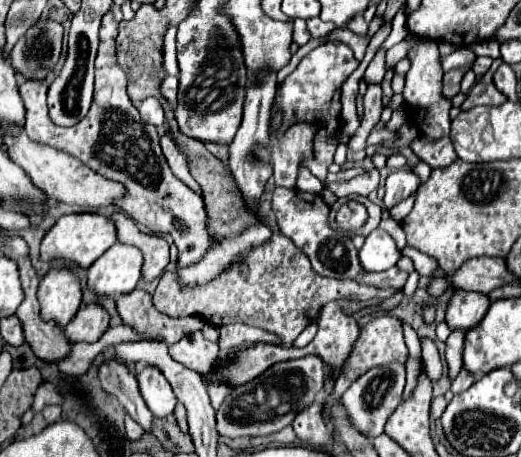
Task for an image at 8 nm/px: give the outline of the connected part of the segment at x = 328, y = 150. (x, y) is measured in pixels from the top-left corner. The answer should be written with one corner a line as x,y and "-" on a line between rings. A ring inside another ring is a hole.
325,43
307,53
299,61
297,69
277,85
271,115
279,111
281,125
277,129
271,129
269,145
255,145
255,159
273,167
277,187
293,189
299,169
307,167
323,183
321,195
325,203
333,205
337,201
337,195
327,187
327,167
333,163
333,155
339,143
337,135
341,119
341,85
357,67
359,61
347,45
-
327,121
331,121
331,135
319,135
321,129
327,127

